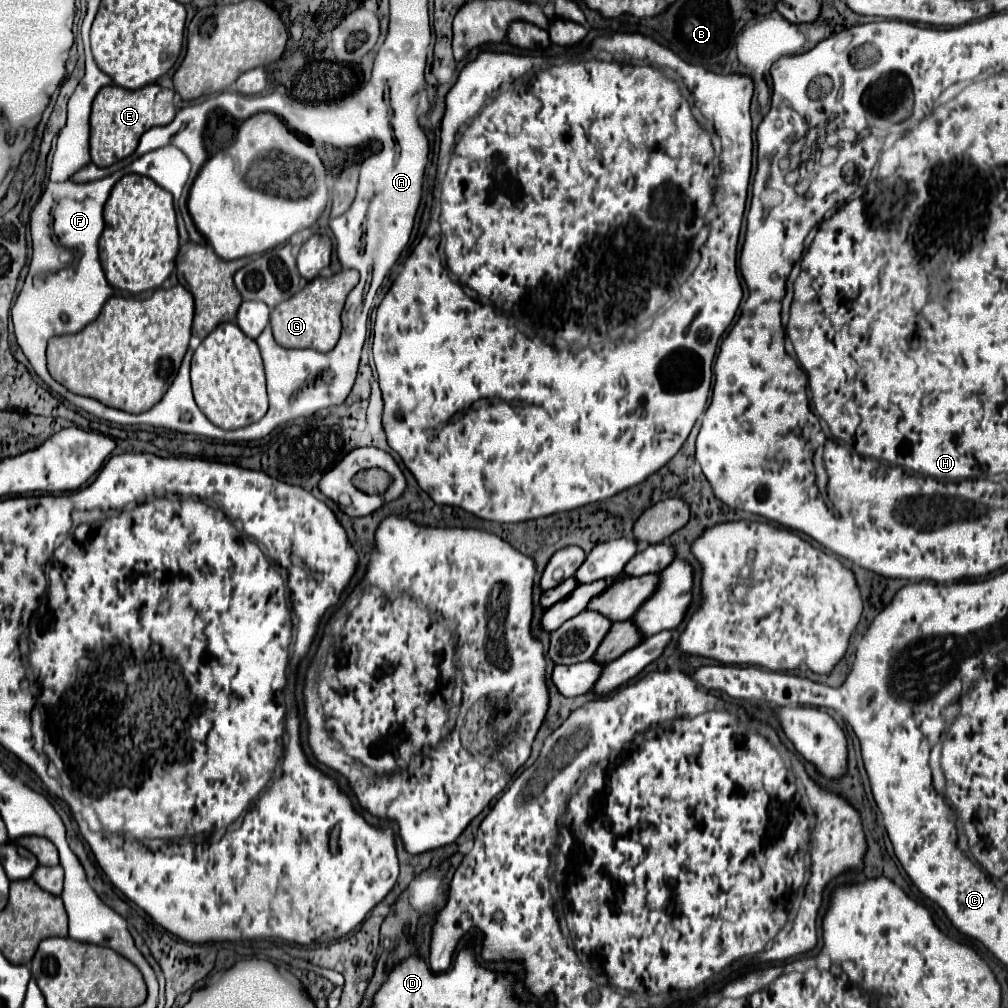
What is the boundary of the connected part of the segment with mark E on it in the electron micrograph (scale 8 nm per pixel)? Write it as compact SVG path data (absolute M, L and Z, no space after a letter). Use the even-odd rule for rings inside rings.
M148 84L138 90L124 90L120 86L104 86L94 102L92 102L92 114L90 114L90 156L92 162L100 168L114 164L116 160L122 160L130 156L140 136L150 130L152 126L164 126L174 120L176 108L172 104L174 90L162 88L160 84Z

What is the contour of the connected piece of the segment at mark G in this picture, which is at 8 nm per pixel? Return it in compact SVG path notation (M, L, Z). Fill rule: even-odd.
M342 270L332 278L310 280L296 296L288 302L278 304L270 314L270 326L274 340L284 348L312 348L318 352L328 352L336 346L340 338L340 312L344 308L348 292L358 284L356 270Z

